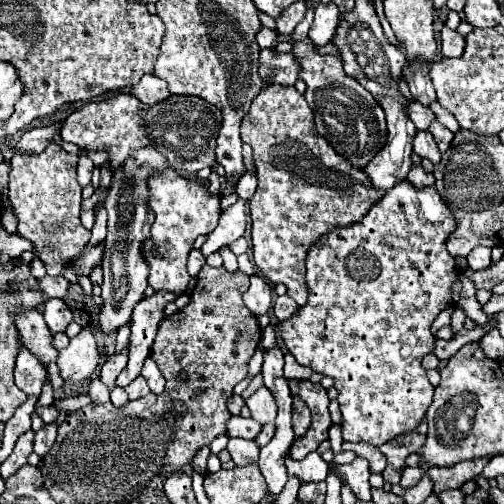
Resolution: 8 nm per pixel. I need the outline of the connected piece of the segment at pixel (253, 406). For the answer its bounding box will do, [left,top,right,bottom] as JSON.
[246,387,278,425]

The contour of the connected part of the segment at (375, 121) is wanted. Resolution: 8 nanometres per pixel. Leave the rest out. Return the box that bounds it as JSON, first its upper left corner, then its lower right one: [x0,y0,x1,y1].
[294,39,386,169]

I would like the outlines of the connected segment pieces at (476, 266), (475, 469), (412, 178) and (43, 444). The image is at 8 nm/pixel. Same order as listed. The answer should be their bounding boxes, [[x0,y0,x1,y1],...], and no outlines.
[[466,247,492,271],[426,459,488,493],[408,167,436,189],[34,423,56,459]]

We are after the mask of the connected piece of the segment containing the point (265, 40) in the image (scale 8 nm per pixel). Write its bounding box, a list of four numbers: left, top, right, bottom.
[256,25,276,47]

